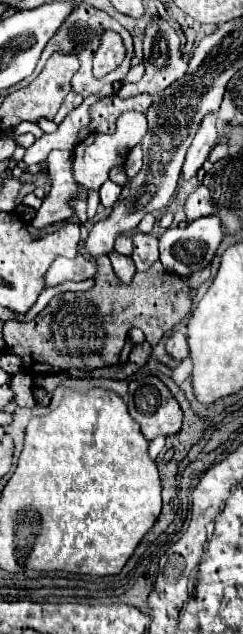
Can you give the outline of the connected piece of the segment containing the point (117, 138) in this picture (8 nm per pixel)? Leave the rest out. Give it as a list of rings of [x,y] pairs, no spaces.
[[[137,111],[123,113],[117,119],[117,131],[113,135],[91,133],[87,139],[77,143],[77,147],[73,149],[73,177],[75,177],[75,181],[87,189],[99,189],[109,179],[109,171],[113,167],[121,167],[125,163],[127,153],[143,139],[145,133],[147,133],[147,119],[145,119],[145,114],[137,113]]]

